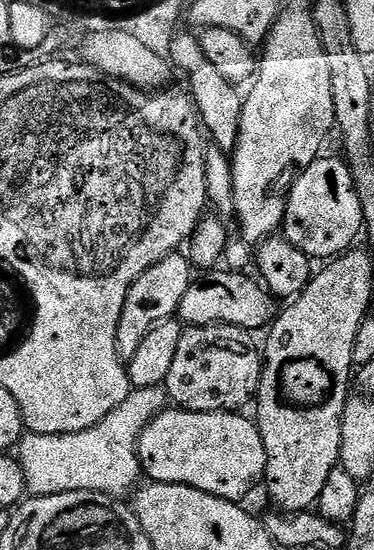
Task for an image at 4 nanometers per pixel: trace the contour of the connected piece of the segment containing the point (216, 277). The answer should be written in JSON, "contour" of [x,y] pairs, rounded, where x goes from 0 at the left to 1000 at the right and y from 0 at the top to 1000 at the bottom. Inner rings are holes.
{"contour":[[[578,489],[537,498],[545,502],[537,507],[532,502],[513,513],[508,525],[497,525],[497,540],[487,540],[476,567],[484,589],[503,595],[561,595],[570,587],[602,587],[666,605],[703,604],[743,571],[741,545],[682,505],[674,509],[663,500],[599,491]]]}

